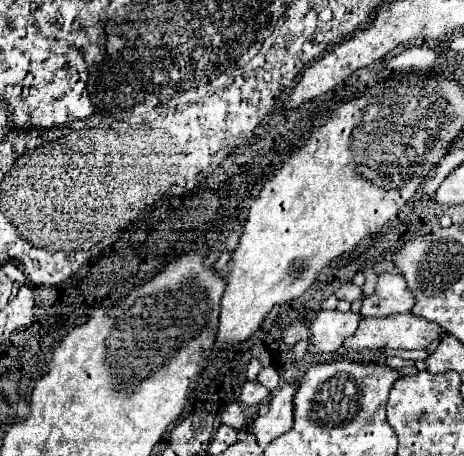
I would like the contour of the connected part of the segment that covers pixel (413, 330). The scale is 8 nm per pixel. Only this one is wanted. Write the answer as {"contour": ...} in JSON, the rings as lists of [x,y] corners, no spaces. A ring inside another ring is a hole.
{"contour":[[[390,315],[390,317],[362,317],[358,331],[348,337],[342,347],[344,349],[354,349],[354,351],[362,351],[362,349],[426,349],[434,339],[438,339],[444,331],[440,331],[440,327],[436,327],[434,323],[416,317],[416,315]]]}

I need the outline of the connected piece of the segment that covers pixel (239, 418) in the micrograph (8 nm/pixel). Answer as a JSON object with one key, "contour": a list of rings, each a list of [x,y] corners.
{"contour":[[[230,403],[224,411],[222,411],[222,423],[224,425],[228,425],[228,427],[232,427],[232,429],[242,429],[242,425],[244,425],[244,415],[242,415],[242,409],[240,409],[240,405],[238,403]]]}

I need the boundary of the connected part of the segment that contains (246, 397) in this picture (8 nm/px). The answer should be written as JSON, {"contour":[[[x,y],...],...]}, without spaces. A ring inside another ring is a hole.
{"contour":[[[248,381],[240,391],[240,401],[246,403],[246,405],[260,405],[268,399],[268,395],[270,395],[270,391],[264,389],[260,383],[250,383]]]}

